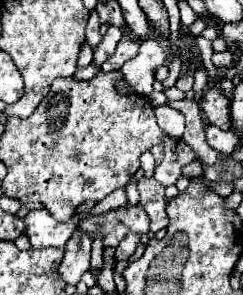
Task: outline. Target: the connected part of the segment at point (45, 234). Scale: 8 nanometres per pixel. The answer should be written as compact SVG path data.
M97 205L91 211L85 211L85 213L79 213L79 215L71 217L67 223L59 223L59 221L53 219L53 215L47 209L35 209L35 211L29 211L27 217L23 219L27 223L25 235L29 237L29 241L35 249L65 247L71 233L77 229L79 219L83 219L91 213L99 213Z

